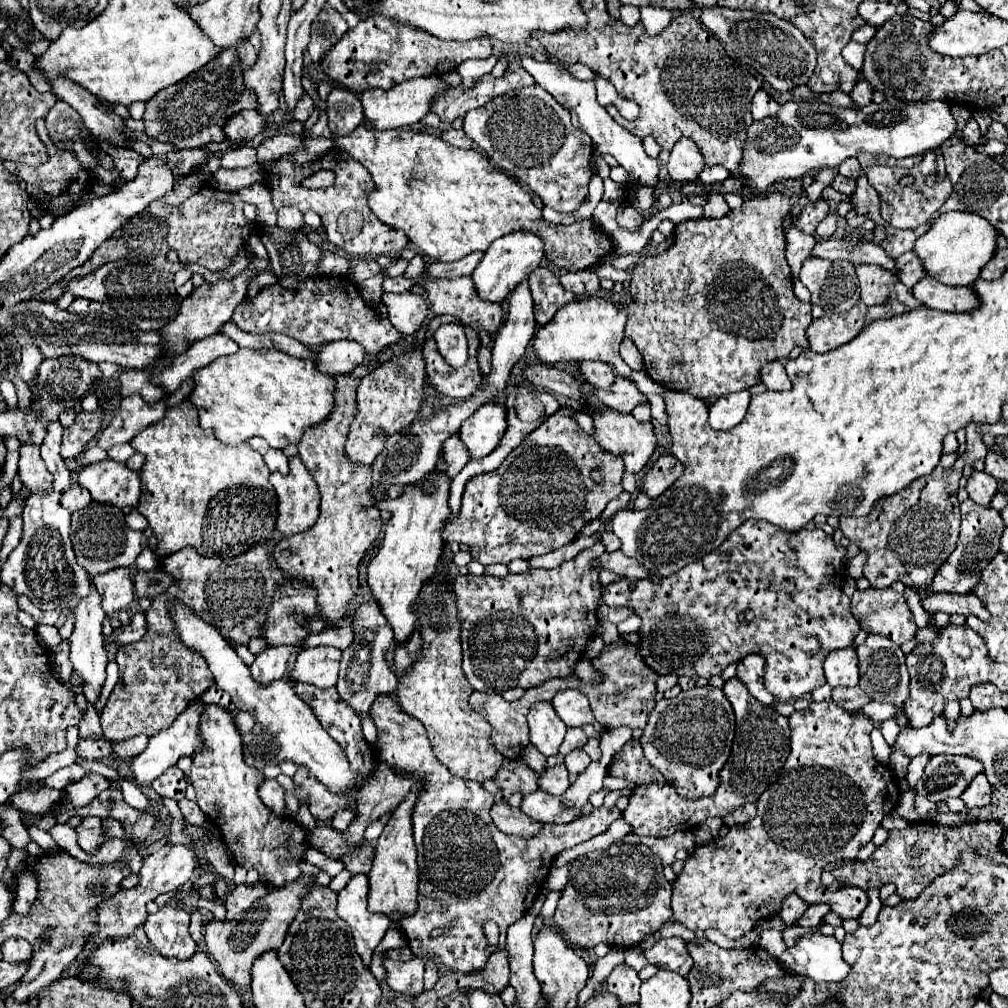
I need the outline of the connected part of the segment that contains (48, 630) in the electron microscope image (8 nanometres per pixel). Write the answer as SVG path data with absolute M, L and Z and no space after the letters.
M38 625L38 627L34 629L34 633L38 633L38 641L42 641L42 645L46 645L48 649L54 649L56 645L62 643L62 639L60 639L56 627L50 627L50 625Z

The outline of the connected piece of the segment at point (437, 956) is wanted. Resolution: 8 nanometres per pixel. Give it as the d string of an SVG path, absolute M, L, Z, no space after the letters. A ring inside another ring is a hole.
M386 695L374 701L370 713L378 727L378 759L388 763L396 773L416 777L416 781L422 783L418 803L412 811L412 831L420 867L418 911L398 925L408 945L412 945L412 953L424 963L434 963L440 977L446 971L478 971L486 965L490 953L506 947L506 929L538 899L554 857L564 849L604 833L612 821L622 817L622 811L618 807L592 809L590 815L580 815L574 823L544 825L532 839L506 835L490 817L494 797L480 783L454 777L434 757L426 729L418 719L406 715L400 705ZM486 921L494 921L500 927L500 943L496 947L490 945L484 935L482 925ZM438 927L448 929L440 937L430 939L430 931Z

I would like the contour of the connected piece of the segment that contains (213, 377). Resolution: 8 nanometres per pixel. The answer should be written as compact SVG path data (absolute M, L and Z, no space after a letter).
M238 349L234 355L220 357L208 367L194 373L196 387L188 397L198 409L200 427L212 429L214 435L226 445L240 445L250 437L264 437L272 449L284 449L286 445L296 445L304 429L320 425L326 421L334 409L336 379L320 373L312 361L304 361L282 351L254 351Z

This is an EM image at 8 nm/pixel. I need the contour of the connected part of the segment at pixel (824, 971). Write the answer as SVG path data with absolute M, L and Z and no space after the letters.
M822 933L802 937L794 947L780 955L780 963L786 971L806 975L814 981L838 983L850 973L850 965L842 959L840 943Z

